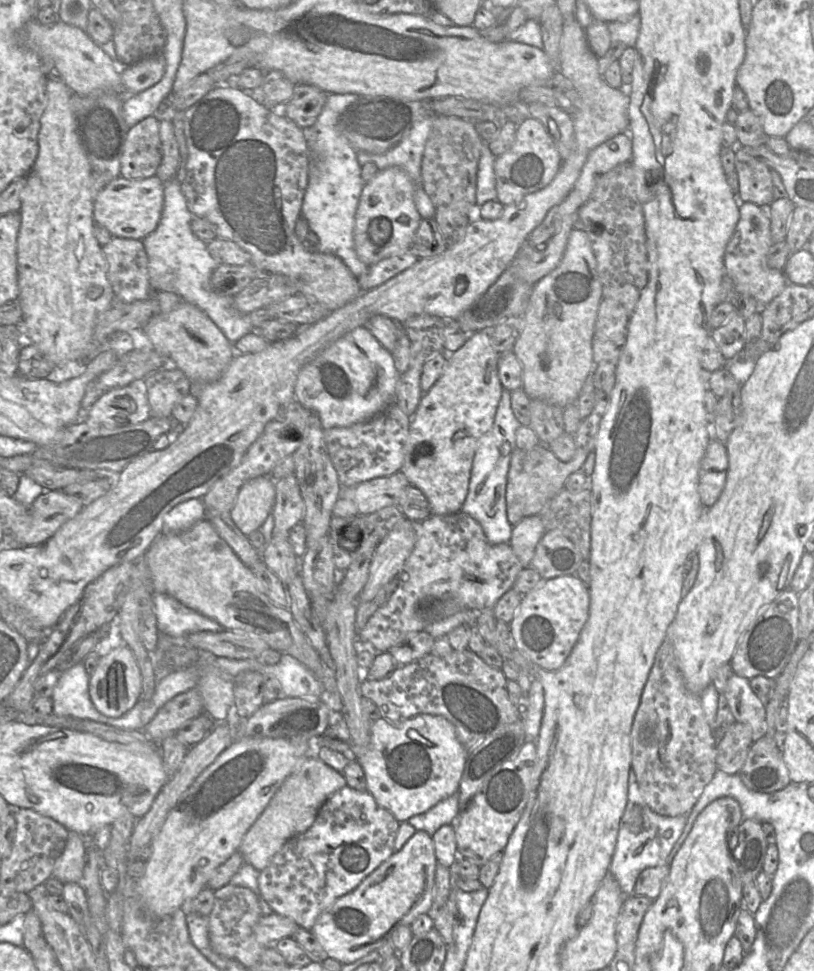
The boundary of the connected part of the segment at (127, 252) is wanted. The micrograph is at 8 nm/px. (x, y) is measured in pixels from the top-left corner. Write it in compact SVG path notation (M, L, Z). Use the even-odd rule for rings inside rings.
M113 237L102 250L115 298L130 303L145 300L152 295L148 257L142 240Z

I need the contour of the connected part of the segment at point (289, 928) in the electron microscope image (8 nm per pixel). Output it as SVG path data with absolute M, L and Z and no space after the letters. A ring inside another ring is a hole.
M276 913L262 915L254 926L257 941L263 946L273 946L286 937L292 937L300 926L292 919Z

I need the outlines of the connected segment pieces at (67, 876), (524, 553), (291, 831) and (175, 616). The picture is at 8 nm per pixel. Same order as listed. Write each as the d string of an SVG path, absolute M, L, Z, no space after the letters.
M69 831L63 853L56 860L52 878L63 884L80 883L86 864L87 838L83 835Z
M538 515L523 518L513 526L509 544L523 567L529 567L536 546L546 532L547 529Z
M318 757L304 760L284 780L264 811L244 835L238 851L245 863L258 871L266 868L287 841L306 832L312 826L325 801L346 785L343 774Z
M154 592L153 603L159 631L173 640L182 640L189 633L217 633L223 630L216 621L188 608L169 595Z

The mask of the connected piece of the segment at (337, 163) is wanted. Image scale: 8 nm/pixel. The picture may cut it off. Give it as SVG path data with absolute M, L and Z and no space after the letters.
M328 94L316 122L302 129L309 151L308 185L302 214L308 221L310 232L317 234L320 240L317 247L308 241L307 249L339 257L356 278L368 268L356 254L353 236L355 214L365 183L361 178L358 152L340 132L338 122L342 113L358 98L357 94Z

